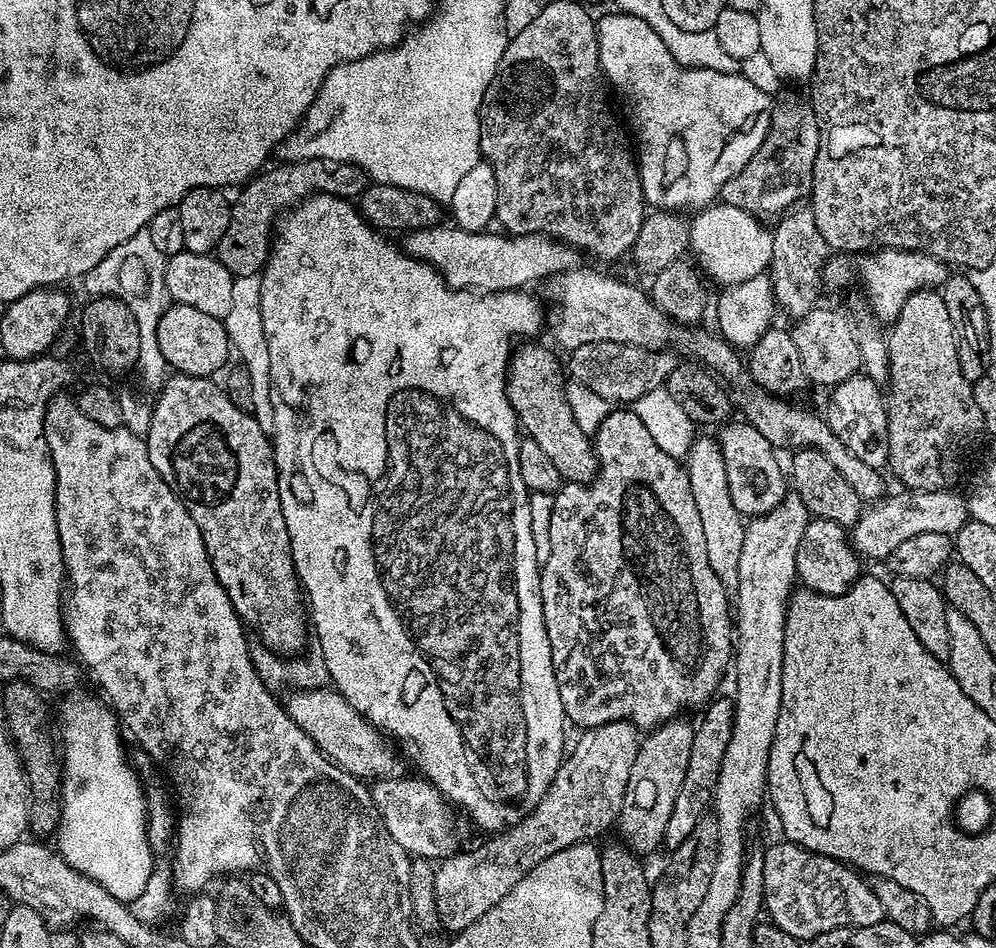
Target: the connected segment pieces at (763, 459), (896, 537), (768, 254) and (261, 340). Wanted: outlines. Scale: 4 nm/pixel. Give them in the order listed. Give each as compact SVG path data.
M745 422L723 425L718 435L722 458L726 462L726 482L730 486L730 498L734 506L745 518L764 516L783 502L786 489L786 472L776 461L777 449L772 447L762 434Z
M900 490L897 496L889 495L881 502L876 502L860 517L859 527L868 533L864 540L868 543L868 552L872 556L887 558L898 542L906 542L906 538L914 538L914 534L946 534L952 536L962 530L964 523L970 519L968 502L959 491L913 492Z
M723 202L709 205L699 211L695 220L690 224L690 252L695 255L695 261L699 269L707 276L720 283L720 286L744 284L750 278L763 275L768 269L773 256L773 233L761 225L757 217L748 211L739 210L736 206L730 206Z
M259 275L237 277L233 289L233 305L230 313L224 320L227 328L228 341L231 347L240 354L248 380L253 391L254 406L251 409L253 416L262 428L262 432L269 436L274 432L274 408L270 401L269 382L269 346L266 343L266 334L262 327L261 314L261 280Z

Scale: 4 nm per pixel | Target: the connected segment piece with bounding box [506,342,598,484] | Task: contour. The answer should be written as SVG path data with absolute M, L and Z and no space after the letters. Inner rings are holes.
M540 342L521 343L512 353L506 377L508 401L516 411L519 427L526 433L527 439L538 442L539 448L554 462L561 478L569 484L591 484L596 479L598 471L596 450L589 433L580 429L574 418L574 410L570 410L570 402L566 398L566 372L562 367L562 360L559 360L550 349L536 343Z

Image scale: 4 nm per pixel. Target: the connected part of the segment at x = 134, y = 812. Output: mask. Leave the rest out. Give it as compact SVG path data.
M80 695L65 699L68 701L60 708L58 744L62 749L62 760L64 756L64 805L58 829L58 851L71 868L101 884L121 902L131 902L146 890L154 873L154 849L147 836L146 788L140 785L135 770L128 765L128 756L124 753L122 724L115 711L103 699L100 701L92 696Z

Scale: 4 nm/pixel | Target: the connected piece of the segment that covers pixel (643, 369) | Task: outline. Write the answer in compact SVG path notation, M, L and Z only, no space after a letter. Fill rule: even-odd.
M594 342L586 346L578 346L571 349L569 360L566 360L566 372L571 379L577 380L582 386L594 390L602 398L606 398L608 403L641 401L646 393L652 393L654 389L663 387L668 380L668 376L677 366L677 359L672 358L669 351L646 350L630 345L620 345L614 342Z

